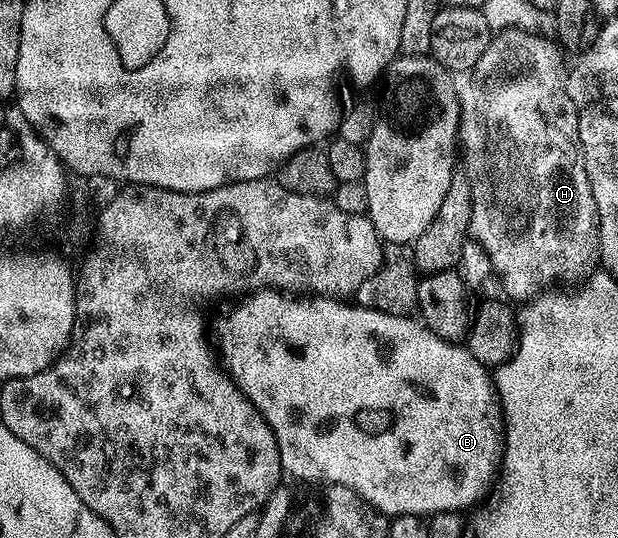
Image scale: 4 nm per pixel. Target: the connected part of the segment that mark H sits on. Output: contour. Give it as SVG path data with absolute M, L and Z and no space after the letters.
M507 29L495 32L490 38L484 55L480 55L480 59L465 78L465 81L467 80L466 86L461 86L458 94L458 103L462 107L462 118L458 120L460 153L461 156L462 153L466 156L466 165L470 168L468 185L472 190L472 200L474 202L470 212L469 236L477 242L482 252L489 257L493 276L496 281L502 284L503 291L507 293L505 296L511 302L518 301L517 303L533 301L538 294L547 292L551 287L557 286L554 285L557 281L581 282L600 261L598 212L596 211L596 199L592 199L592 187L588 183L588 171L582 154L582 144L578 134L578 112L566 90L564 65L562 69L563 50L557 44L555 45L548 38L541 37L538 31Z

